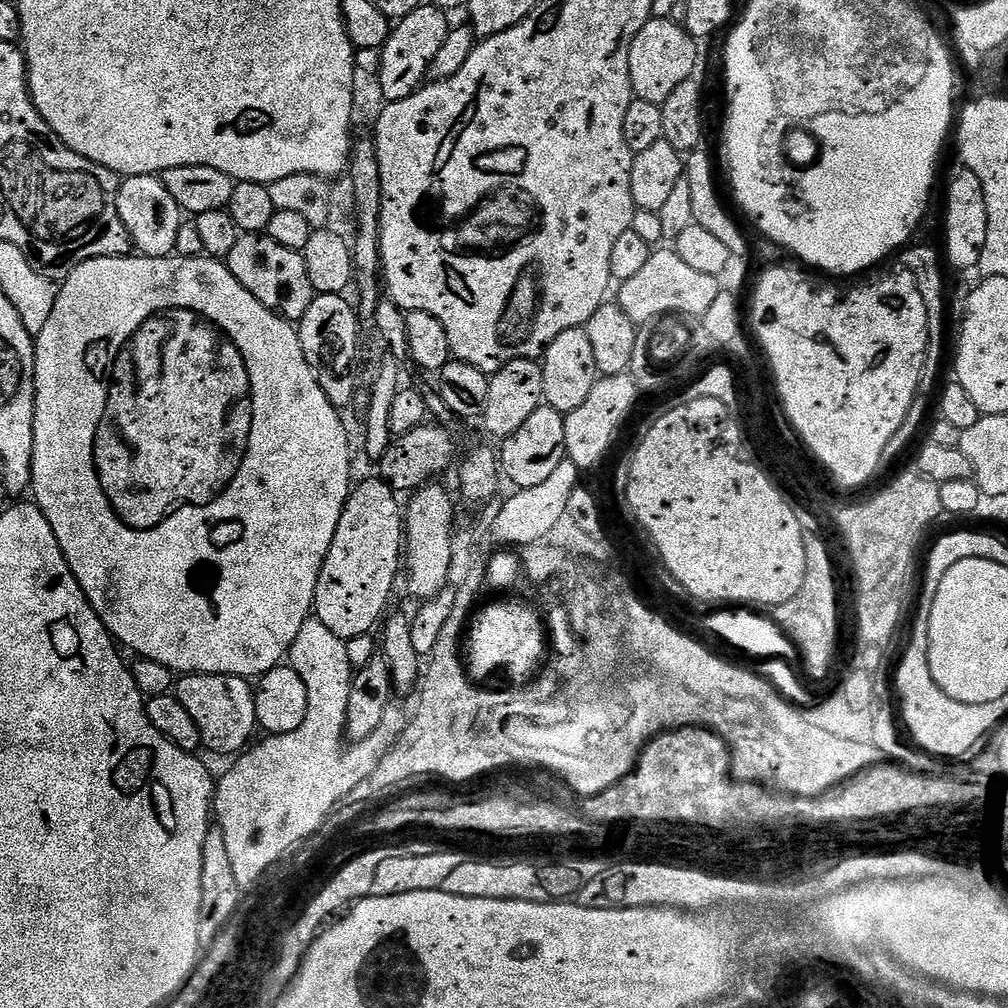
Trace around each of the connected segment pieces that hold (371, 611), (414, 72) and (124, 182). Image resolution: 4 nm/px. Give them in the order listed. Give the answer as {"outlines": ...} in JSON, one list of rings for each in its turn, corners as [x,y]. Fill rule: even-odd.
{"outlines":[[[[379,478],[364,480],[359,484],[360,481],[349,491],[344,513],[338,522],[338,530],[334,530],[334,542],[320,571],[314,605],[315,619],[345,641],[369,635],[373,631],[372,627],[376,623],[379,625],[382,617],[389,611],[388,599],[392,596],[396,575],[402,572],[402,549],[406,544],[406,520],[402,515],[402,504],[396,501],[399,500],[397,493],[393,492],[385,480]]],[[[426,2],[414,14],[406,14],[406,18],[395,21],[390,38],[380,49],[382,66],[378,83],[385,101],[410,98],[428,80],[428,71],[438,58],[438,50],[442,50],[442,42],[446,42],[446,34],[450,27],[449,13],[443,8],[435,8]]],[[[130,176],[120,180],[120,189],[116,195],[118,218],[132,239],[133,249],[139,255],[150,258],[171,256],[176,251],[175,243],[182,225],[182,209],[174,202],[170,190],[166,190],[163,179],[155,176]]]]}

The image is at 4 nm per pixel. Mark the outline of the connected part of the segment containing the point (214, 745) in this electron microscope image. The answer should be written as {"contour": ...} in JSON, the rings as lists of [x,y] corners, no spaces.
{"contour":[[[201,672],[184,674],[175,681],[174,694],[198,725],[201,745],[220,756],[232,758],[243,753],[249,747],[248,739],[258,732],[256,693],[245,677]]]}

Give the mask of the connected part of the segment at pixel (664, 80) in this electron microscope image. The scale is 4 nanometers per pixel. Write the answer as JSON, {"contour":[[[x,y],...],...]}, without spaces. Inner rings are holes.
{"contour":[[[669,18],[648,20],[646,26],[638,30],[630,46],[630,82],[633,97],[663,106],[676,87],[692,79],[698,59],[696,48],[697,41],[692,39],[683,24],[676,24]]]}

